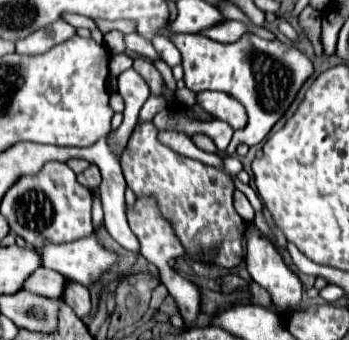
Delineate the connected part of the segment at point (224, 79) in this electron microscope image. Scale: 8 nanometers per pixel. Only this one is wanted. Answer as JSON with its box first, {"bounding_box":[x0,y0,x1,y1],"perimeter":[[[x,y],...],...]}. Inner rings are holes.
{"bounding_box":[172,32,312,154],"perimeter":[[[246,32],[238,42],[232,44],[222,44],[194,34],[174,34],[172,42],[182,54],[184,82],[192,92],[226,92],[246,108],[248,124],[242,130],[234,132],[226,154],[234,154],[240,142],[248,146],[260,144],[268,136],[272,126],[288,110],[300,86],[312,74],[312,62],[298,48],[282,44],[278,40],[264,40],[252,32]]]}

